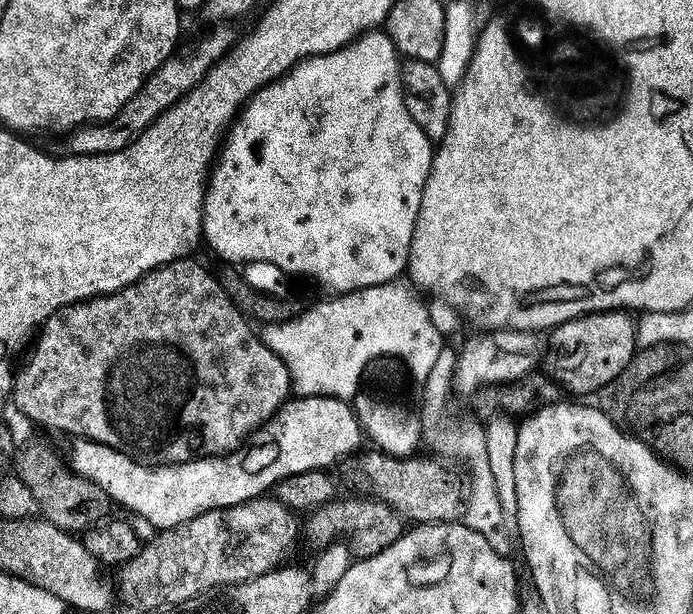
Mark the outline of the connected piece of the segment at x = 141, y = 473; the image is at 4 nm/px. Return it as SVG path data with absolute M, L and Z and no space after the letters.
M81 441L79 446L74 463L76 474L94 481L113 503L118 502L133 515L148 520L158 531L191 525L216 510L242 508L275 489L271 484L262 484L262 476L253 476L253 467L240 466L235 457L224 454L150 468L136 462L133 455L104 444Z

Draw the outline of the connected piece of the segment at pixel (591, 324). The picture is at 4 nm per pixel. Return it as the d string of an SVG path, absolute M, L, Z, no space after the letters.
M624 310L584 314L576 319L580 320L570 320L562 325L549 338L548 346L546 342L546 372L565 393L573 392L576 395L573 397L588 398L584 396L592 396L603 388L611 389L631 368L638 355L637 321Z

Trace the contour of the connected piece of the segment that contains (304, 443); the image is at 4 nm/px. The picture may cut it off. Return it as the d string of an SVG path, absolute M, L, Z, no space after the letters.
M329 396L293 399L276 413L271 425L272 432L288 440L297 440L298 450L304 453L306 464L311 466L312 472L331 469L331 464L355 457L361 451L360 443L364 444L366 440L357 413L350 405L348 400L335 400Z

